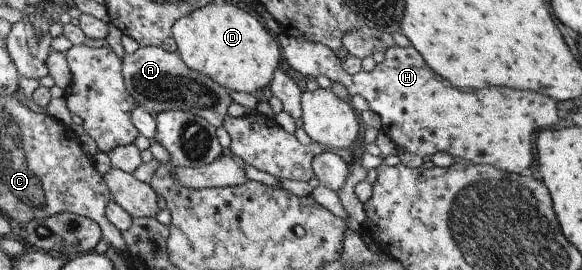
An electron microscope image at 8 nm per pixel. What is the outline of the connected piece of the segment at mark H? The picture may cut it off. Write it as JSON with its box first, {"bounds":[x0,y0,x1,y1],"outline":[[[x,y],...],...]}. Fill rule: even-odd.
{"bounds":[275,32,558,174],"outline":[[[281,32],[275,34],[281,48],[283,58],[297,72],[314,79],[324,75],[332,82],[338,82],[352,95],[360,95],[368,101],[370,111],[378,114],[382,121],[381,132],[392,139],[400,152],[410,152],[422,159],[434,156],[437,152],[446,152],[454,160],[466,163],[488,164],[506,173],[521,174],[534,162],[534,138],[536,133],[554,126],[558,121],[557,102],[548,96],[534,91],[512,89],[504,86],[488,86],[479,90],[458,89],[449,85],[432,68],[424,58],[412,47],[400,48],[397,45],[385,51],[385,60],[376,64],[372,72],[358,72],[350,76],[342,68],[343,61],[336,58],[332,50],[324,44],[306,42],[286,36]]]}

